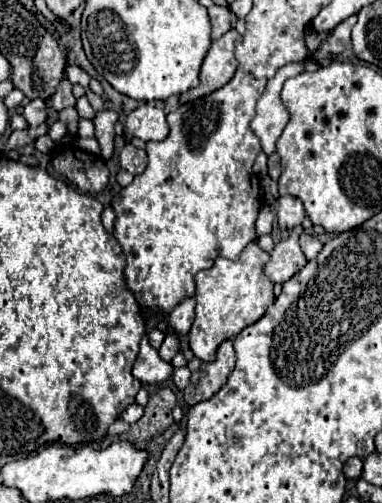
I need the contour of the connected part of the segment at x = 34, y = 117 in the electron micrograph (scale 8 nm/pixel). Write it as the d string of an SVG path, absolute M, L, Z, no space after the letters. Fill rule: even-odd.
M41 98L31 100L31 102L25 106L23 116L25 116L25 120L27 120L31 126L37 126L39 122L45 120L45 102L43 102Z

